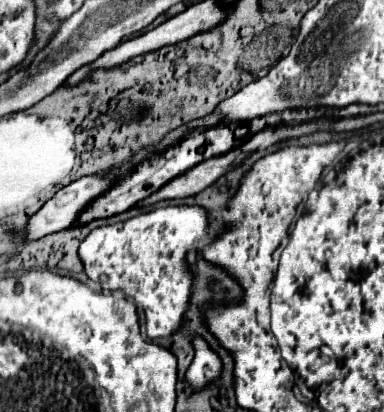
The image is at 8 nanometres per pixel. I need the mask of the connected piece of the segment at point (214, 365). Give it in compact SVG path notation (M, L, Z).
M194 338L194 348L196 348L196 356L186 372L186 382L198 390L220 376L222 364L218 354L212 352L202 338Z

